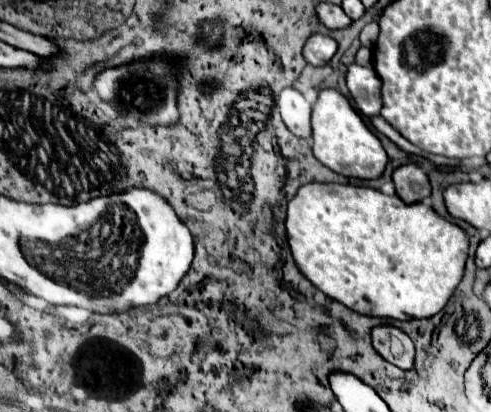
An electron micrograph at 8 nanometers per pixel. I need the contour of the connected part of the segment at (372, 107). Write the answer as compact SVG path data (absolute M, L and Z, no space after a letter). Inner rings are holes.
M351 64L347 68L347 88L355 100L355 108L365 116L375 116L381 110L381 80L373 68Z

